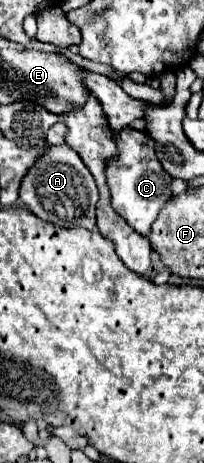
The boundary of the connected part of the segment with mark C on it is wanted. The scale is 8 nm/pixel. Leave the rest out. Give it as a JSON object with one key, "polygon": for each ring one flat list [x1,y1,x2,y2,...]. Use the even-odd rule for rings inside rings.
{"polygon":[[125,128,121,134,113,134,119,150,119,158,107,166,107,184,111,188,111,204,115,212,139,234,149,236,155,216,171,198,171,176,163,170,155,156,155,142,139,130]]}

